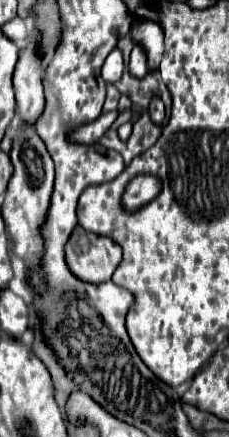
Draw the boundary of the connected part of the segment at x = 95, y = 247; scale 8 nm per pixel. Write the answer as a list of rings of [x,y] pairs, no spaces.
[[[80,225],[74,227],[66,243],[66,263],[86,283],[110,281],[120,259],[122,251],[110,237],[90,233]]]

